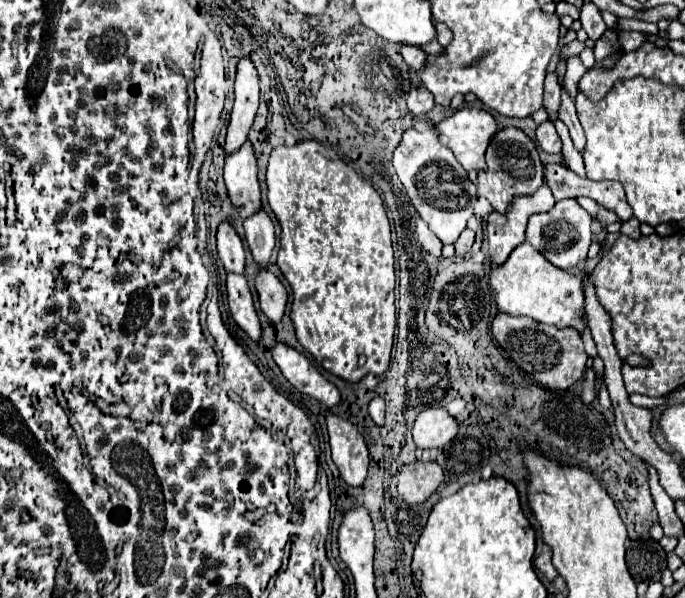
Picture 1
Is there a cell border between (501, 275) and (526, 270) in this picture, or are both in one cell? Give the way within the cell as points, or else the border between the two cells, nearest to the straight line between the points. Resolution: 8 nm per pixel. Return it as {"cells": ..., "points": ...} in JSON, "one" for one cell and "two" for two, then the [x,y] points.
{"cells":"one","points":[[512,270]]}

